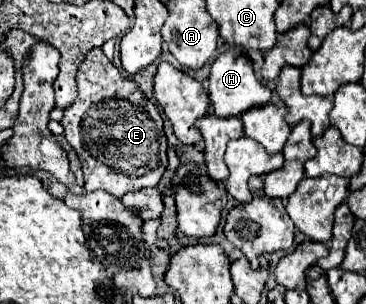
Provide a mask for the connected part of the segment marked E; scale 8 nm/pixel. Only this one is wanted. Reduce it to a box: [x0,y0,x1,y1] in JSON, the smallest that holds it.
[61,47,167,199]

